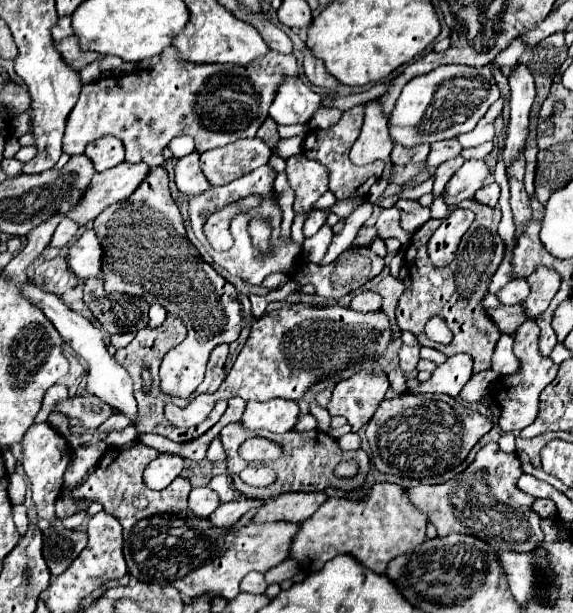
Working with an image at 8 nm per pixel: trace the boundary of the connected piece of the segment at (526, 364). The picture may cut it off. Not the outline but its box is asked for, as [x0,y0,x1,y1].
[493,321,557,431]

